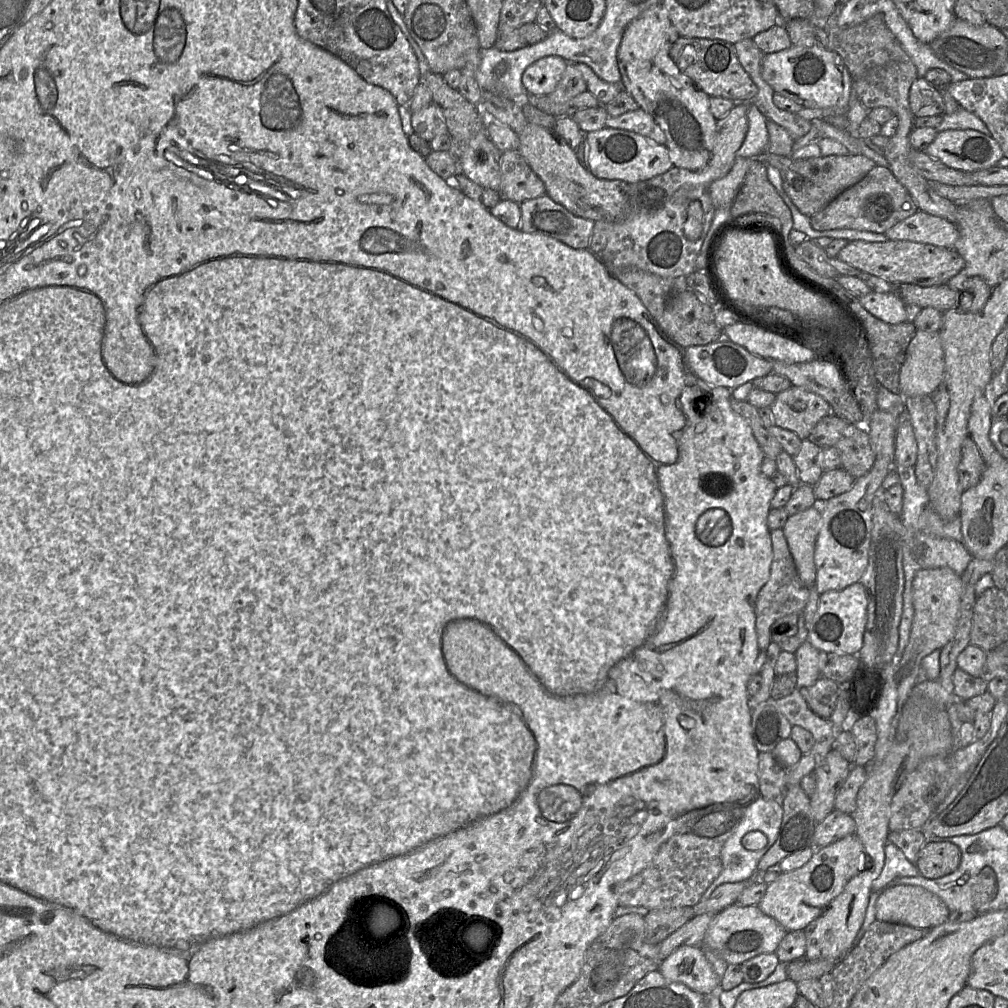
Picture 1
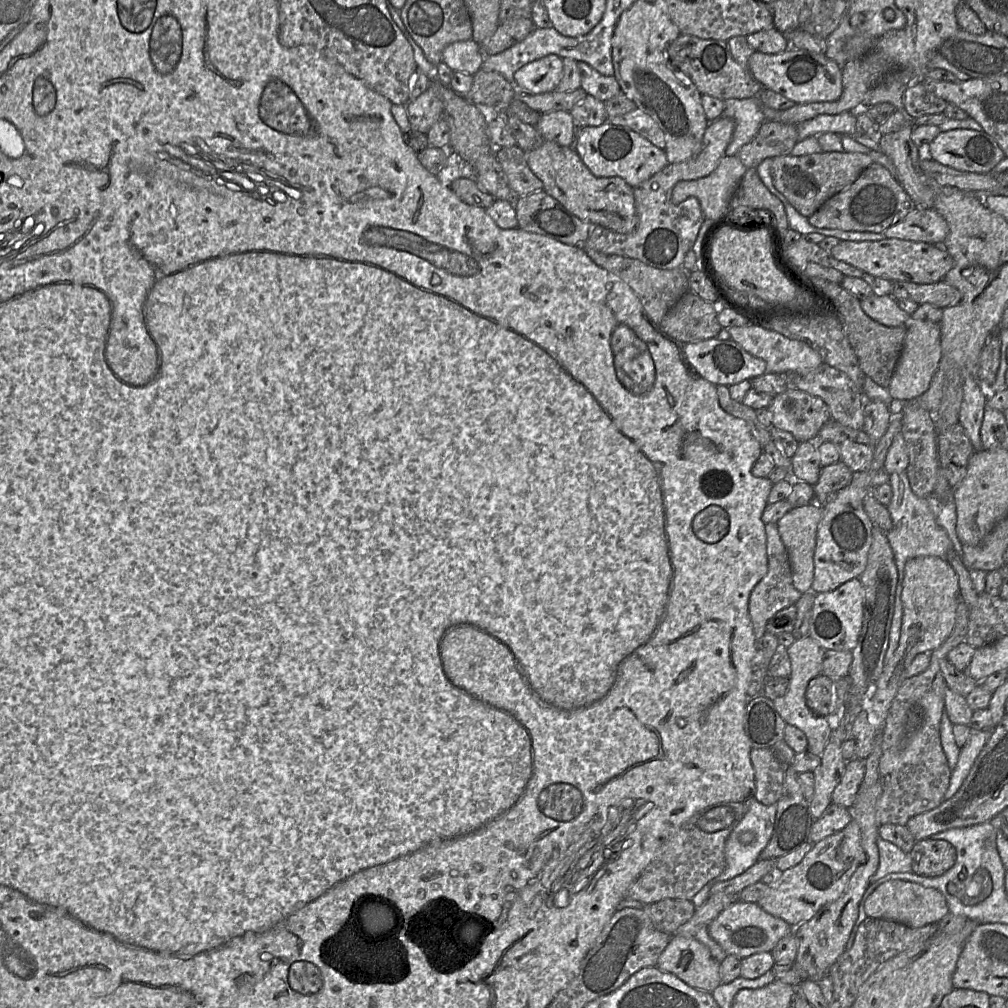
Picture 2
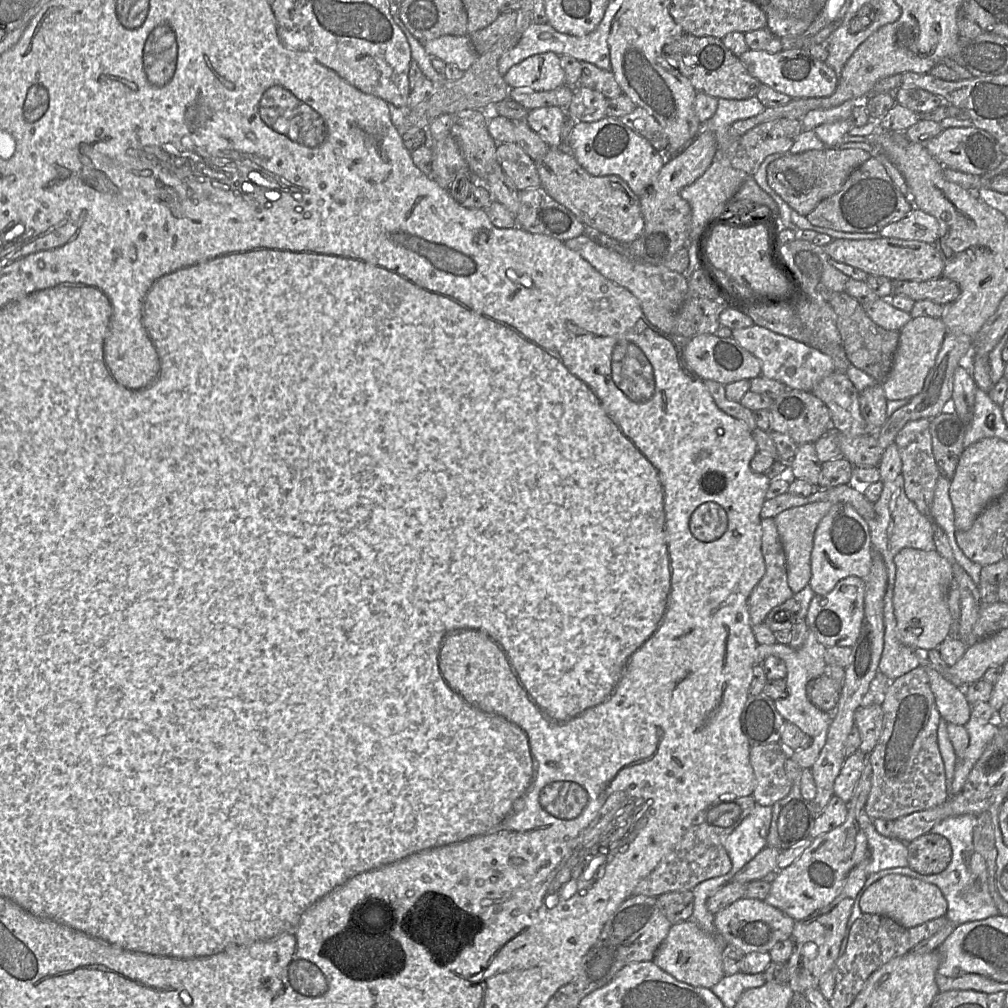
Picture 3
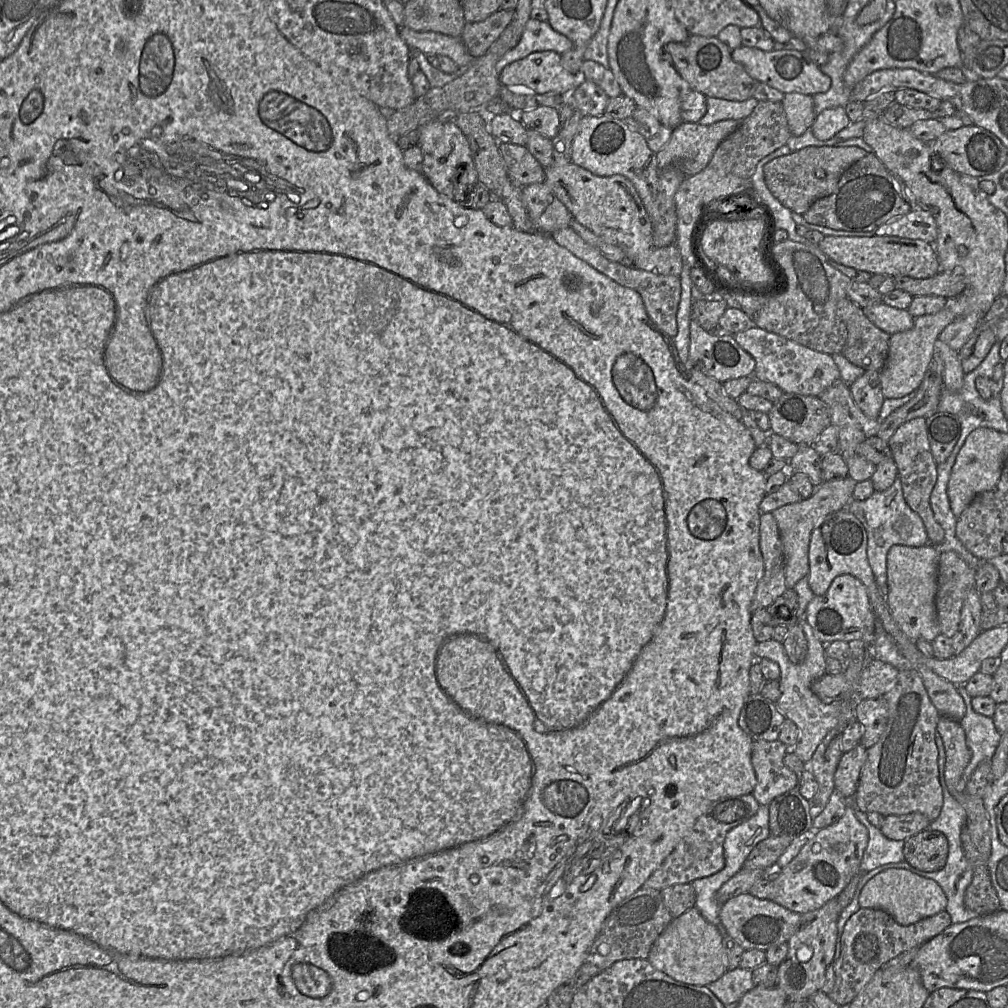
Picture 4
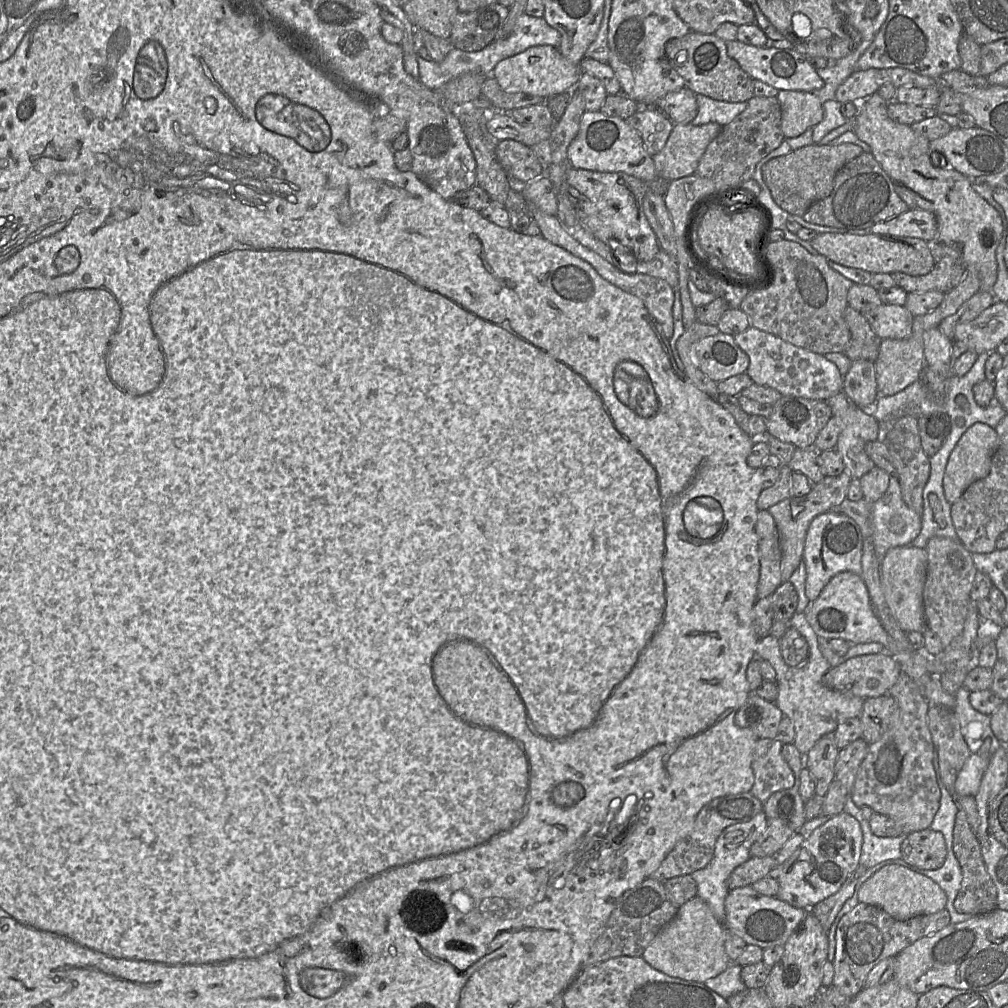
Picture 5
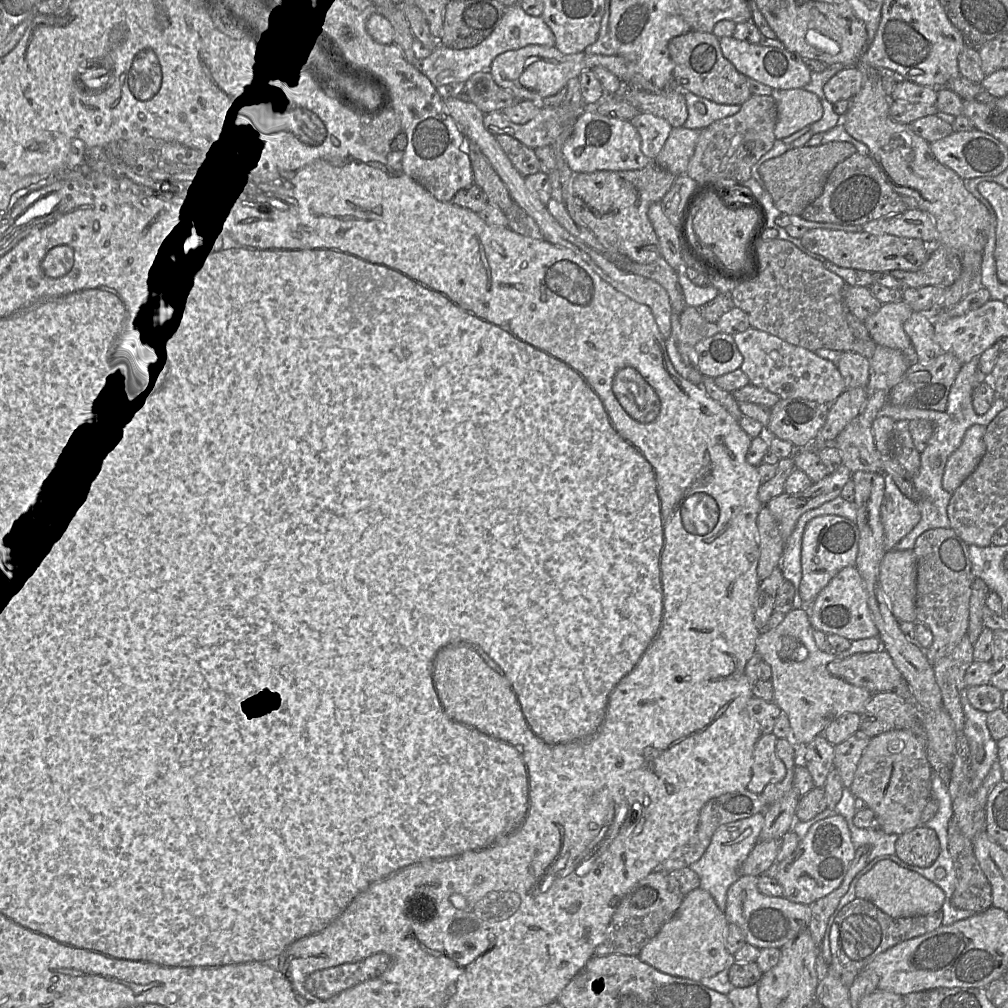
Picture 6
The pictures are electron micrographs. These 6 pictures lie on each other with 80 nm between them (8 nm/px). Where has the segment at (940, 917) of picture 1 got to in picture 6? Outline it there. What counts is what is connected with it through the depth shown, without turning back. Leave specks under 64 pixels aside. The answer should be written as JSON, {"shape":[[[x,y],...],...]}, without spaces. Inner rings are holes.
{"shape":[[[889,859],[878,861],[870,871],[860,877],[856,885],[856,897],[873,903],[894,918],[932,914],[940,911],[945,901],[945,893],[940,887]]]}

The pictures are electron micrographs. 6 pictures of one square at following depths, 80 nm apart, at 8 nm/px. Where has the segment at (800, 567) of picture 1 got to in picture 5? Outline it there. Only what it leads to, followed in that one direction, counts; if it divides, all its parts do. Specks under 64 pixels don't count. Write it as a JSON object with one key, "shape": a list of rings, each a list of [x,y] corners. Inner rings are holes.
{"shape":[[[845,469],[838,476],[825,476],[821,481],[813,484],[806,495],[790,496],[767,509],[774,518],[779,534],[782,581],[789,581],[792,573],[803,560],[806,533],[811,521],[817,515],[833,510],[846,499],[851,480],[851,475]]]}

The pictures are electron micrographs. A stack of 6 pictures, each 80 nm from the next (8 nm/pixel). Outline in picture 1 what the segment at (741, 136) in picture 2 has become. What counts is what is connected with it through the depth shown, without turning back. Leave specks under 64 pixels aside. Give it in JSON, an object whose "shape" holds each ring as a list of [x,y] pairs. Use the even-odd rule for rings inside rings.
{"shape":[[[747,103],[748,131],[737,156],[756,158],[766,151],[769,141],[767,119],[753,103]]]}

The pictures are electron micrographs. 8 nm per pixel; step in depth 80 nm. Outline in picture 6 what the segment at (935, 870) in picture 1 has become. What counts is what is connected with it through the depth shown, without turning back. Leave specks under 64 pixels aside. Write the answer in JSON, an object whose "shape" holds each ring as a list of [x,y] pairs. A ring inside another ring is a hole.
{"shape":[[[920,825],[899,835],[895,849],[895,854],[905,863],[928,868],[937,860],[941,847],[935,830]]]}

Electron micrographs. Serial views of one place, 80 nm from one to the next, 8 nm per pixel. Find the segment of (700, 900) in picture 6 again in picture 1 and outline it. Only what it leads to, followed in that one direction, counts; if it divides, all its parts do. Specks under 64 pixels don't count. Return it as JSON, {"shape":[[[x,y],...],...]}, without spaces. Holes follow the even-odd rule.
{"shape":[[[681,946],[663,959],[658,971],[665,979],[709,995],[721,988],[721,979],[707,960],[701,946]]]}

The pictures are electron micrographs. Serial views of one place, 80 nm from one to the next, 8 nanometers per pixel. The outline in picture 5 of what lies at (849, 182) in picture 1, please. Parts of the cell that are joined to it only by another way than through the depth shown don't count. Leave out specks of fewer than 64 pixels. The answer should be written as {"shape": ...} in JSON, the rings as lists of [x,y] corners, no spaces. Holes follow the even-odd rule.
{"shape":[[[852,143],[811,144],[769,160],[762,167],[762,176],[778,206],[791,215],[803,216],[814,202],[830,195],[837,172],[862,153],[863,149]]]}

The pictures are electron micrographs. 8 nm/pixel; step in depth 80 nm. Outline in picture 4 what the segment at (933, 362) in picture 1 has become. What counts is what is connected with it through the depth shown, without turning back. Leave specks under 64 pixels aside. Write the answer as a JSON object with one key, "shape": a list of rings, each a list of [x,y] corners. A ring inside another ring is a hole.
{"shape":[[[961,293],[947,299],[944,308],[939,312],[915,317],[911,329],[890,336],[887,361],[879,372],[881,389],[885,398],[901,398],[918,389],[933,362],[934,345],[940,333],[957,317],[964,315],[966,308],[967,296]]]}

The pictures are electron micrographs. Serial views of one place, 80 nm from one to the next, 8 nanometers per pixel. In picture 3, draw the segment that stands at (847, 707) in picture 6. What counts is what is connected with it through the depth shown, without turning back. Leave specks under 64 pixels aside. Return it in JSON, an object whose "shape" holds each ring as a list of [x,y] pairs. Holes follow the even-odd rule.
{"shape":[[[808,628],[807,638],[799,649],[793,649],[788,644],[758,644],[757,662],[762,663],[770,655],[779,657],[785,662],[787,668],[786,685],[787,695],[774,701],[775,707],[785,721],[798,726],[805,734],[805,745],[800,749],[789,752],[789,756],[802,768],[811,769],[817,760],[827,739],[828,730],[832,721],[832,714],[820,710],[808,698],[807,683],[823,674],[825,674],[825,650],[812,630]]]}

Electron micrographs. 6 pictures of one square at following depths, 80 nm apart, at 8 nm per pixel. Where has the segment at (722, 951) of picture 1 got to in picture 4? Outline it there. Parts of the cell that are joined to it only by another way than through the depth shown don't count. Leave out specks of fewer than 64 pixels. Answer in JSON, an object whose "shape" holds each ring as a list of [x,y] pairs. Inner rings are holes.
{"shape":[[[750,893],[733,897],[720,909],[720,920],[726,933],[744,950],[759,949],[764,952],[771,946],[787,942],[801,919],[801,914],[786,909],[770,899],[759,899]]]}

